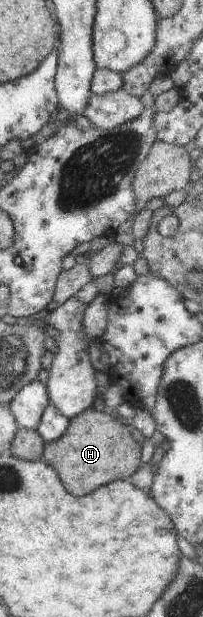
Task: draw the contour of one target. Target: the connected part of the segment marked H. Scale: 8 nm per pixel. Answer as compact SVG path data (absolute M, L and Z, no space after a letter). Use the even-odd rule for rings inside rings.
M94 408L86 409L78 417L70 420L66 433L56 439L56 442L45 443L41 461L55 469L60 482L66 487L66 492L74 495L88 495L94 489L99 489L111 482L127 480L143 465L141 445L135 441L127 426L110 415L109 410L96 411Z

